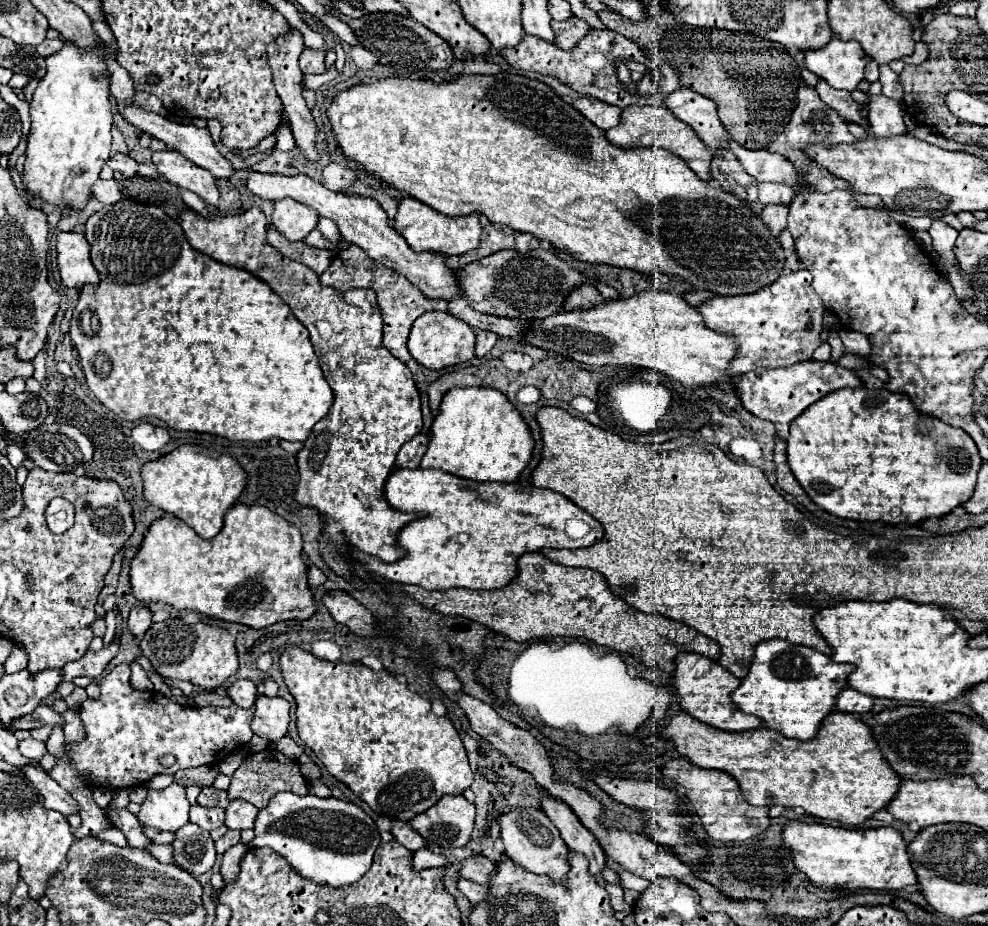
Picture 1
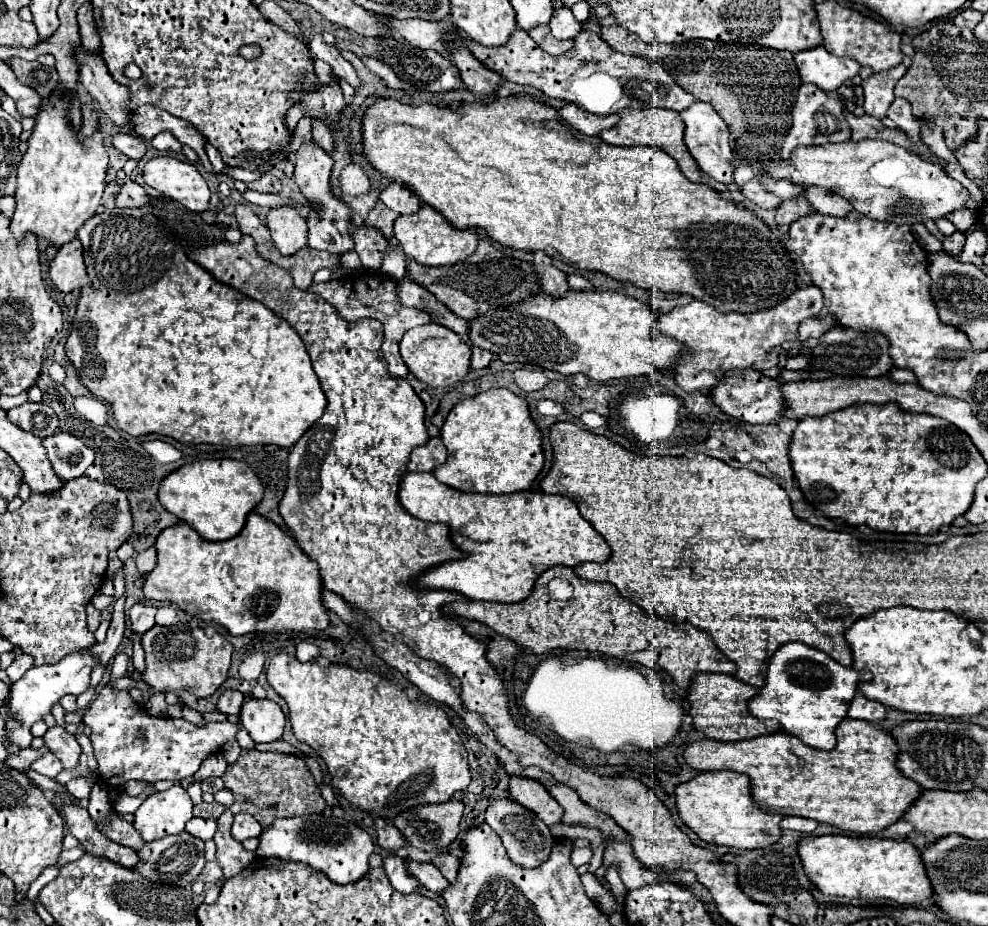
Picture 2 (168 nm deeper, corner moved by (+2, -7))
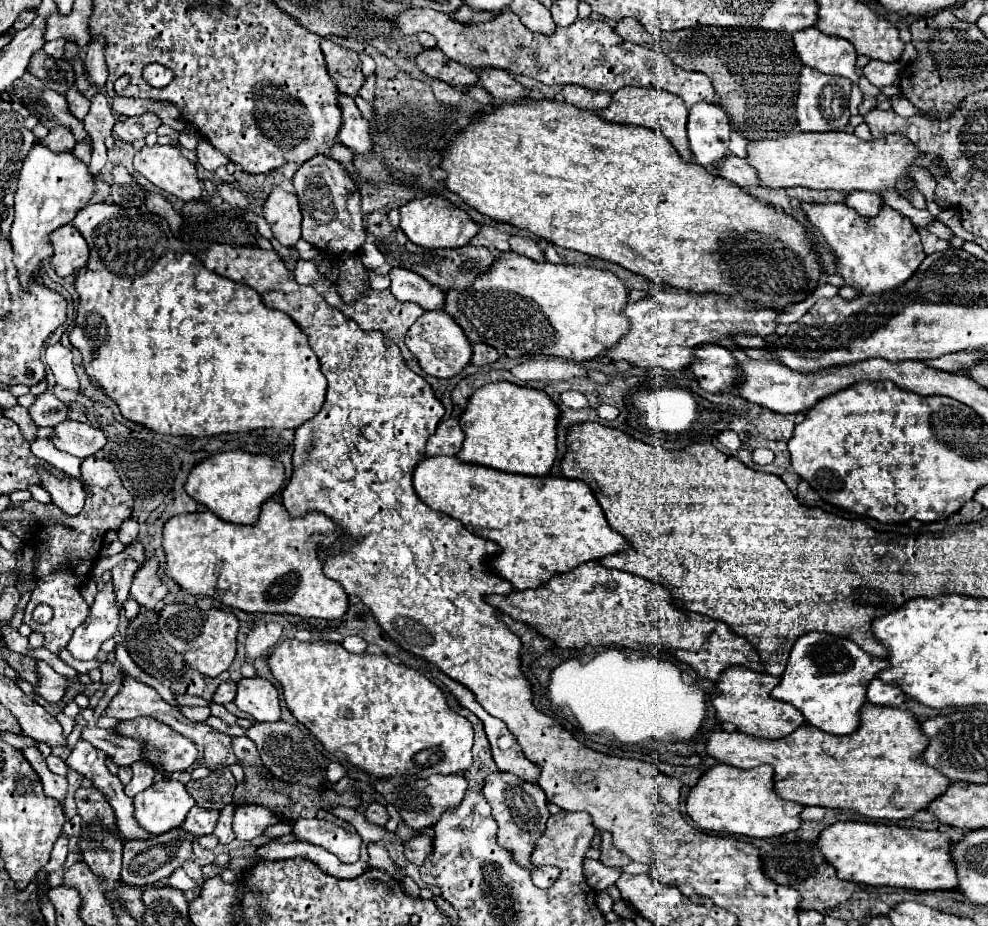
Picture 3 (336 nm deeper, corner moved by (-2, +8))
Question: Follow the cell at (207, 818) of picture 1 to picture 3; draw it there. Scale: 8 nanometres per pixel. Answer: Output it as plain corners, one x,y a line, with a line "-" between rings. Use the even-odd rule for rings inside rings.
194,806
184,820
184,828
188,832
192,832
194,836
204,836
204,834
210,834
214,830
216,820
218,820
216,810
206,810
206,808

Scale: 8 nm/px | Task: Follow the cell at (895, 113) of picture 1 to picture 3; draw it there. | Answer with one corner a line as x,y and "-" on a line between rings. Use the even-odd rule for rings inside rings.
870,60
864,66
864,76
876,86
876,88
886,88
894,86
900,78
902,62
882,62
882,60

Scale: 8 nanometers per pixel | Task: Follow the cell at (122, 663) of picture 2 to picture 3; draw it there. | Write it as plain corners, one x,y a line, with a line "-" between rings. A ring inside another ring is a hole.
152,716
120,720
112,730
120,736
140,740
144,760
150,764
162,764
166,772
186,770
198,758
198,746
190,738
174,732
168,724

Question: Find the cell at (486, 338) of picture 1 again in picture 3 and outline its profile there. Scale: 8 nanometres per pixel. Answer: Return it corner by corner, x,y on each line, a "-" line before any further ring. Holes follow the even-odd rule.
482,342
474,344
474,354
472,354
472,364
474,364
474,366
492,364
496,358
498,358
498,352
496,352
492,346
482,344

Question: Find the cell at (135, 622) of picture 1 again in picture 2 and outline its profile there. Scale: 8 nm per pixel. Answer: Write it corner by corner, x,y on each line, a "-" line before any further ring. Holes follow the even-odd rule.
136,603
130,607
130,621
132,621
132,631
136,635
146,633
148,629
152,629
154,623
154,615
156,615
156,607
150,603

